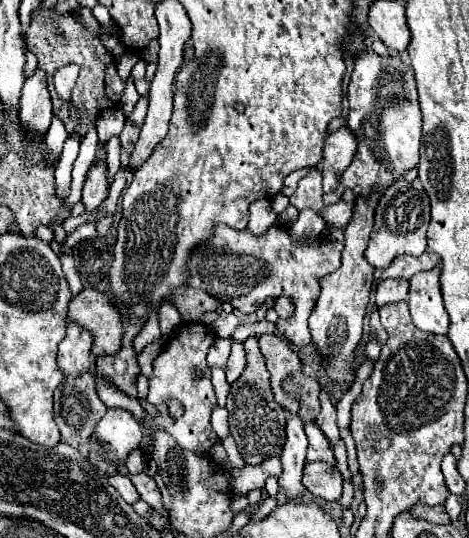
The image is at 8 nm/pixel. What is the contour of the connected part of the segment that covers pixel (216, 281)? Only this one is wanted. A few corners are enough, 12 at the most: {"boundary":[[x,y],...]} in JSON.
{"boundary":[[216,225],[188,259],[186,285],[240,313],[288,295],[278,319],[310,343],[320,277],[340,267],[340,241],[296,245]]}

